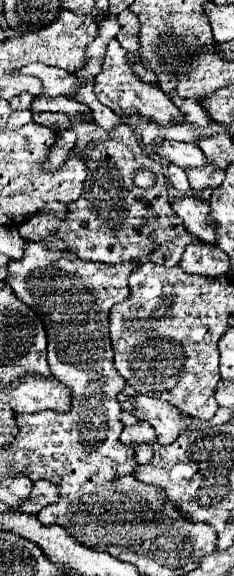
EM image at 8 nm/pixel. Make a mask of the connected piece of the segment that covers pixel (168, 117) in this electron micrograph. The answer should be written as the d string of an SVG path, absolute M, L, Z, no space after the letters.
M111 39L107 43L103 69L95 77L93 85L95 85L95 97L117 115L139 113L147 119L153 119L153 121L161 123L161 125L175 125L173 117L177 115L177 107L165 97L165 93L161 93L161 89L157 89L153 85L145 85L141 79L133 77L133 71L129 69L129 65L125 65L125 51L117 43L117 39Z

